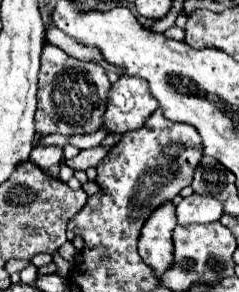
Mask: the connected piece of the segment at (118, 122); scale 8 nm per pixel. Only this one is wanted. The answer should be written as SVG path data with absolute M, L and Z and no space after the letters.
M120 76L112 84L106 108L106 124L102 126L118 134L138 130L156 108L158 102L154 100L154 96L150 96L144 80Z

